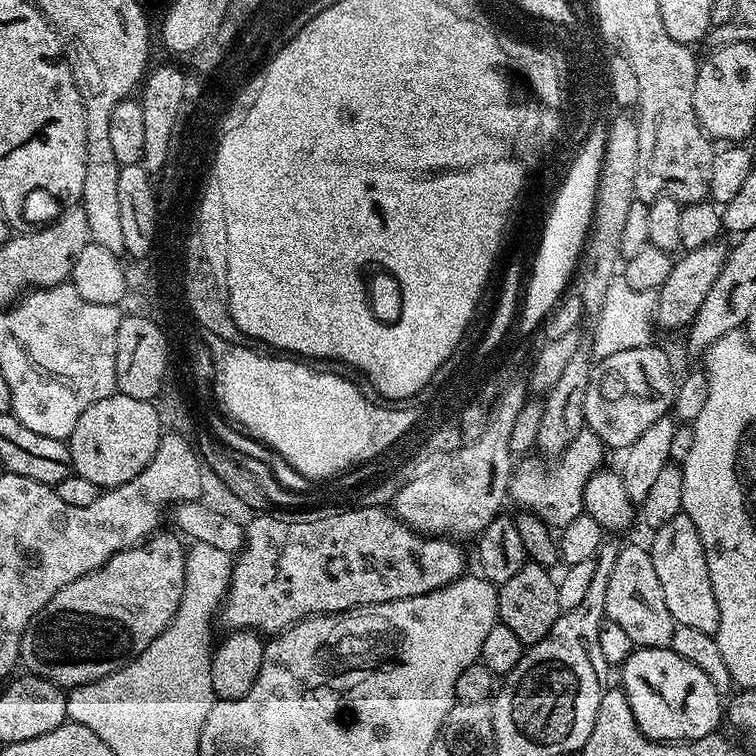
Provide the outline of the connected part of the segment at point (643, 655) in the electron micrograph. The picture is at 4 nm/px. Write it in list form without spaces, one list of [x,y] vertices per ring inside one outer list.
[[[669,646],[667,648],[636,648],[630,658],[619,669],[619,683],[624,689],[626,698],[630,702],[630,710],[640,727],[640,733],[651,740],[662,740],[665,742],[683,742],[686,740],[697,740],[713,735],[716,728],[722,724],[722,704],[720,700],[722,693],[714,690],[710,678],[698,670],[691,662],[686,662],[686,658],[678,658],[674,650]]]

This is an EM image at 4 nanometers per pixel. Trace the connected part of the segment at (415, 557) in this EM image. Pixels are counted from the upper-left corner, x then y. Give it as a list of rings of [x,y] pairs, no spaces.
[[[355,512],[347,516],[332,516],[332,519],[319,520],[317,523],[310,522],[306,518],[300,520],[283,520],[273,514],[256,514],[251,517],[252,521],[244,524],[244,547],[240,549],[232,565],[232,577],[228,594],[224,597],[222,605],[222,620],[224,616],[225,629],[249,629],[259,630],[261,633],[279,634],[297,624],[299,620],[305,620],[311,616],[329,616],[331,612],[345,612],[351,608],[357,608],[363,604],[377,604],[378,602],[394,602],[398,598],[410,598],[418,594],[426,594],[430,590],[438,590],[450,582],[454,582],[459,576],[465,575],[464,552],[459,548],[457,541],[452,538],[429,538],[427,536],[412,537],[411,533],[405,532],[395,519],[389,520],[388,513],[380,512]]]

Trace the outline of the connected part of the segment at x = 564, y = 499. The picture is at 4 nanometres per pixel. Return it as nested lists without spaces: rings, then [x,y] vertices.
[[[582,431],[561,456],[555,457],[553,468],[547,468],[539,459],[528,460],[517,467],[508,483],[511,503],[521,504],[521,509],[535,515],[536,519],[548,525],[549,529],[565,528],[574,518],[584,512],[584,488],[596,472],[601,471],[606,445],[593,432]]]

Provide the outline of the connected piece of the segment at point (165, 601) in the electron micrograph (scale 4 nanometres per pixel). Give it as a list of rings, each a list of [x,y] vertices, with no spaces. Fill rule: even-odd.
[[[157,531],[155,534],[141,540],[140,543],[132,548],[127,548],[118,554],[114,554],[98,570],[94,570],[90,574],[70,582],[70,586],[62,586],[62,590],[58,590],[58,594],[54,594],[54,598],[50,598],[50,602],[46,602],[46,606],[42,606],[42,610],[38,610],[38,614],[34,614],[34,618],[26,626],[26,630],[22,634],[22,642],[20,643],[20,664],[23,667],[28,667],[25,669],[31,675],[41,676],[50,682],[54,682],[59,688],[71,690],[82,686],[86,682],[94,682],[98,678],[102,678],[106,674],[126,666],[134,658],[138,658],[138,654],[142,654],[142,650],[146,650],[146,646],[150,646],[150,642],[154,642],[154,638],[158,638],[158,634],[162,634],[162,630],[166,630],[166,626],[172,621],[174,614],[178,610],[182,594],[184,593],[184,571],[186,570],[184,554],[186,544],[175,531],[164,531]]]

